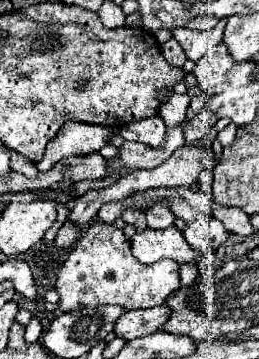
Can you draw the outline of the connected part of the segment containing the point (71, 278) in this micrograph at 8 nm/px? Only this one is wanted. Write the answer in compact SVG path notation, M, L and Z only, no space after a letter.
M97 220L75 242L57 274L55 288L61 296L59 308L63 312L103 304L123 306L125 310L153 308L161 306L165 298L179 288L179 264L173 260L159 260L153 264L137 262L131 254L129 240L123 236L123 230Z

